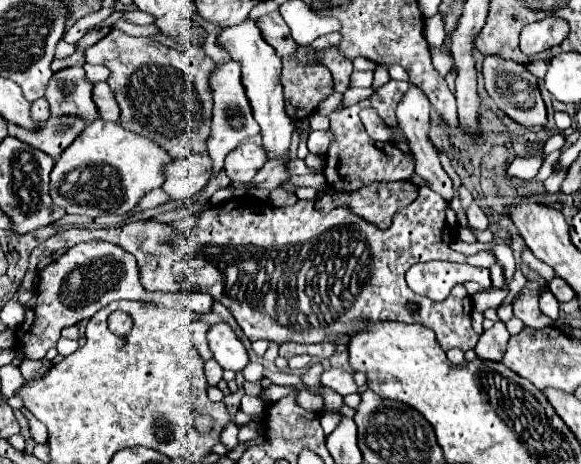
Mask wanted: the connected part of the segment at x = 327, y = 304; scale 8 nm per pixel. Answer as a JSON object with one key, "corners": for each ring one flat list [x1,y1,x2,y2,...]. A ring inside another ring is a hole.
{"corners":[[420,187,418,198,395,214,389,230,377,230,347,208,323,214,309,200,275,208,253,196,243,196,243,200,233,198,223,202,223,206,203,212,199,224,187,236,177,234,169,224,151,220,101,230,61,230,33,250,29,270,39,274,77,242,103,240,121,246,137,258,141,280,183,280,183,290,211,294,235,316,251,342,331,342,341,336,353,336,355,330,359,334,371,324,393,320,405,324,419,322,435,332,443,350,461,348,467,352,475,348,479,336,471,328,473,304,465,286,455,286,447,300,433,302,409,290,405,272,413,264,431,260,489,268,495,256,490,251,470,256,453,252,449,244,455,240,455,234,443,236,447,202,434,192,421,194,422,188,429,189],[407,302,419,306,415,314,405,310]]}

